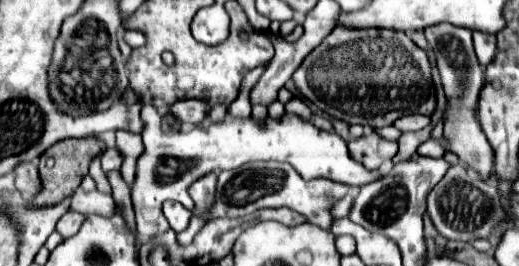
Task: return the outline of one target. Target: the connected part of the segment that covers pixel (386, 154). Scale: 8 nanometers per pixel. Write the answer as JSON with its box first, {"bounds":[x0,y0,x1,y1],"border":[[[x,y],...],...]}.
{"bounds":[348,132,397,170],"border":[[[369,132],[363,138],[351,140],[348,149],[354,160],[361,162],[367,170],[375,170],[385,160],[391,160],[397,154],[397,142],[387,142],[379,138],[375,132]]]}

